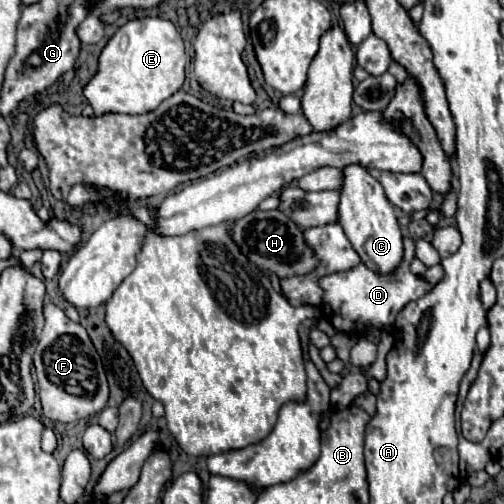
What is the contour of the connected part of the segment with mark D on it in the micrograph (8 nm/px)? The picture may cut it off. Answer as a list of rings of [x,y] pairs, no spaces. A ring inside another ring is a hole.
[[[406,240],[404,244],[404,258],[400,262],[400,266],[390,272],[390,274],[380,274],[374,272],[370,268],[366,268],[362,262],[346,272],[334,272],[334,274],[326,274],[322,278],[318,278],[320,288],[324,290],[324,298],[322,298],[322,314],[324,318],[338,330],[338,332],[346,332],[346,334],[364,334],[366,326],[372,324],[376,328],[384,328],[384,326],[392,326],[396,314],[412,300],[418,300],[420,296],[424,296],[426,292],[430,292],[432,284],[424,282],[418,276],[412,276],[408,266],[414,258],[414,242]]]

